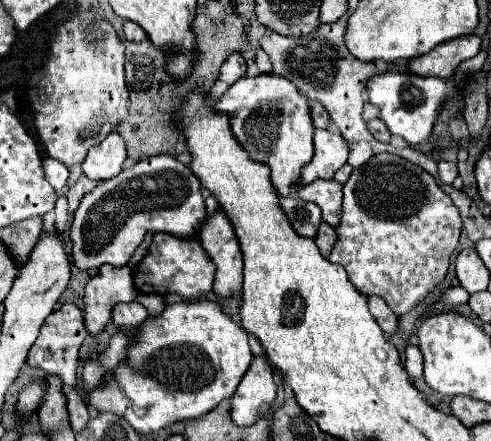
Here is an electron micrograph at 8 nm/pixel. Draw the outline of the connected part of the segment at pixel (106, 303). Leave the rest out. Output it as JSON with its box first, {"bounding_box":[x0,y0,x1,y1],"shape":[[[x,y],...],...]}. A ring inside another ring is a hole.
{"bounding_box":[85,264,137,336],"shape":[[[103,264],[99,274],[93,276],[85,286],[85,330],[95,336],[107,328],[111,310],[119,302],[133,302],[137,288],[133,282],[133,268]]]}

